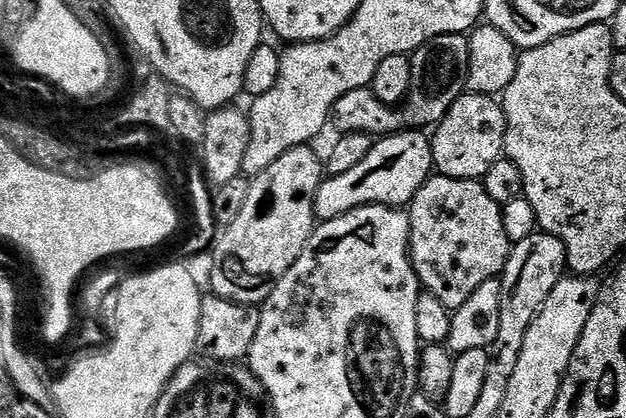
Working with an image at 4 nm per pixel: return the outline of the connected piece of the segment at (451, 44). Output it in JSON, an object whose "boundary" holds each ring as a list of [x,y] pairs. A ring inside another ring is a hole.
{"boundary":[[[456,32],[431,38],[409,56],[411,78],[407,99],[399,108],[401,116],[390,105],[379,102],[379,98],[375,98],[372,87],[360,88],[351,90],[351,94],[343,94],[343,98],[334,102],[331,128],[334,128],[334,133],[343,136],[365,134],[374,138],[392,136],[394,132],[400,132],[404,128],[409,130],[432,129],[466,91],[465,75],[467,74],[468,53],[468,35]]]}

